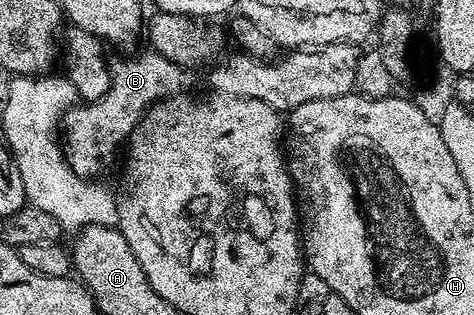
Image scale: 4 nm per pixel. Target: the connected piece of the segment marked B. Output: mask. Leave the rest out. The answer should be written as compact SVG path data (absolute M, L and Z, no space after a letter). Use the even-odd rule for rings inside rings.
M145 50L140 56L112 59L110 65L111 85L105 98L94 102L76 103L61 121L67 165L78 176L84 178L98 177L95 175L102 170L103 160L109 159L118 148L120 151L126 145L135 125L152 104L182 89L179 87L183 84L184 69L173 61L167 60L159 52Z

